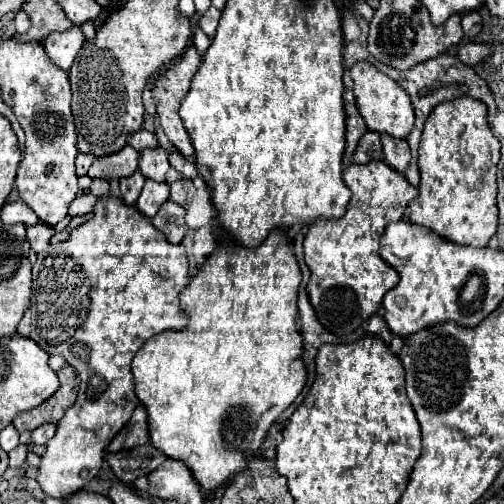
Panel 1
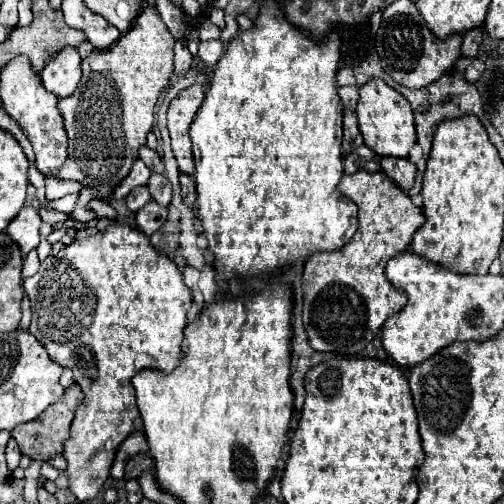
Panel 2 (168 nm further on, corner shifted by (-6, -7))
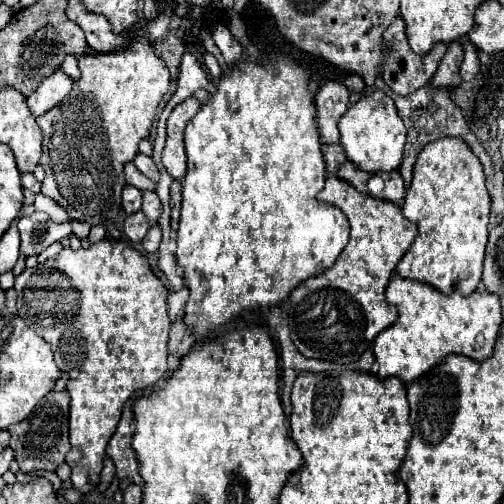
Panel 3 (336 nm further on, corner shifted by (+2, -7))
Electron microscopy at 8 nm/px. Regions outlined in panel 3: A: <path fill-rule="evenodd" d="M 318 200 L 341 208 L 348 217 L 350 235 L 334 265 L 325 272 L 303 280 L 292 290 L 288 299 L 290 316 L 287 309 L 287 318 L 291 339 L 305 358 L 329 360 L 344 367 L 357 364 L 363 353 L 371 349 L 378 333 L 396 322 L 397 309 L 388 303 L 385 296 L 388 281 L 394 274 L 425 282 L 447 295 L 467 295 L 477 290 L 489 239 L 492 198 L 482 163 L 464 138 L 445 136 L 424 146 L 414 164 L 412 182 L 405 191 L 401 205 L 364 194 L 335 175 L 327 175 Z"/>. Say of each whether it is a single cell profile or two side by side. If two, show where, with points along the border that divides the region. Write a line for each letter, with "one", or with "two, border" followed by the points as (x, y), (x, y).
A: two, border (401, 205), (401, 211), (416, 225), (416, 232), (397, 262), (392, 273), (393, 275)

